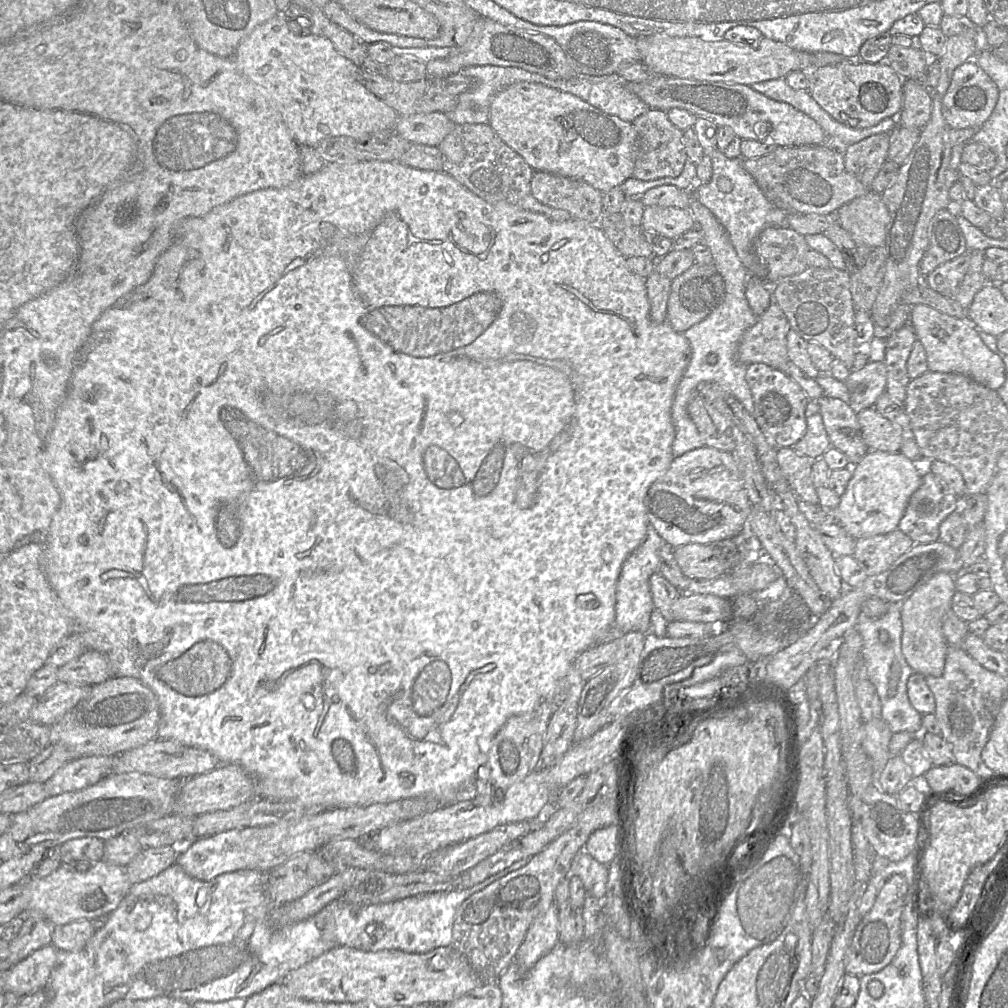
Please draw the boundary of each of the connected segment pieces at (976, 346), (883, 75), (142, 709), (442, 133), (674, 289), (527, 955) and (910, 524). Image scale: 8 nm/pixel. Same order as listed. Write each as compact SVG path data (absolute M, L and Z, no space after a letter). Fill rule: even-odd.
M917 304L911 307L910 324L916 338L925 348L930 371L960 373L992 390L998 390L1004 384L1004 362L983 343L978 333L961 319L939 312L930 306Z
M844 61L814 68L809 73L808 92L818 105L839 123L863 129L886 118L897 118L903 107L903 82L886 62Z
M111 677L93 685L83 700L51 726L50 741L63 744L70 751L71 760L94 755L114 756L156 739L159 722L159 703L149 687L133 677Z
M436 111L400 116L394 131L412 143L437 146L454 126L445 113Z
M694 264L672 280L667 302L666 322L677 332L683 333L703 321L723 302L725 282L713 265Z
M554 895L554 903L550 905L550 907L544 912L541 913L530 925L526 936L519 947L515 958L514 963L522 969L523 972L528 972L530 969L534 967L534 965L546 954L548 954L559 942L559 908L555 904L555 895Z
M932 472L922 476L920 487L911 495L898 528L915 543L939 540L939 526L959 508L959 498Z

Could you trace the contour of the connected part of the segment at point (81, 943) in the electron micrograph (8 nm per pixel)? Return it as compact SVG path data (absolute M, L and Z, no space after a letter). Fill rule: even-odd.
M82 919L55 926L51 944L60 952L78 952L82 950L95 932L90 920Z

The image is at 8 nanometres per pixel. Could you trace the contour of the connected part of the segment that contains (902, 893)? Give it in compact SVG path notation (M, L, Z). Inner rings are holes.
M892 875L878 892L871 910L861 919L844 959L845 973L864 976L879 972L891 963L901 946L901 914L907 903L909 885L904 876Z

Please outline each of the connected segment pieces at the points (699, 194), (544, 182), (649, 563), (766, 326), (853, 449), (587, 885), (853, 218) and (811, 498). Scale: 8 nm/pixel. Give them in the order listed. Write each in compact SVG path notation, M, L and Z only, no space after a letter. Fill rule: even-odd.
M716 149L710 158L712 161L712 176L709 183L697 184L697 165L687 159L681 174L675 178L665 177L643 181L630 177L619 186L619 190L626 196L626 199L640 199L646 191L663 185L672 185L683 191L689 191L690 196L695 196L702 205L707 207L714 214L725 228L738 257L748 269L750 275L757 276L760 279L767 281L766 277L768 270L753 251L753 242L761 231L769 225L767 223L767 214L774 206L766 198L754 178L744 169L744 159L741 156L727 158L723 153ZM721 177L730 180L732 190L729 193L723 193L718 189L717 181Z
M534 171L530 193L546 206L569 212L570 219L597 224L603 213L603 193L579 179Z
M648 524L645 540L633 553L631 553L623 564L616 587L615 619L610 628L607 630L609 631L609 637L603 640L602 643L621 638L629 632L638 631L647 633L650 631L651 614L655 607L650 592L649 579L654 573L659 573L660 560L658 556L658 549L663 544L667 543L657 533L657 531L650 524Z
M773 301L757 322L743 334L738 347L739 361L745 365L764 363L783 371L784 365L789 361L786 337L790 330L791 327L786 315L781 307Z
M823 396L812 401L817 401L820 406L823 423L831 446L840 450L848 457L850 466L858 464L870 451L870 448L863 438L857 413L846 402L837 398Z
M584 849L575 855L569 869L569 876L578 876L586 892L599 900L605 895L608 874L608 866L598 862Z
M869 190L844 204L837 211L838 224L858 245L885 247L886 227L890 217L881 194Z
M776 447L776 458L796 496L811 504L819 504L811 473L815 459L796 453L793 447Z

